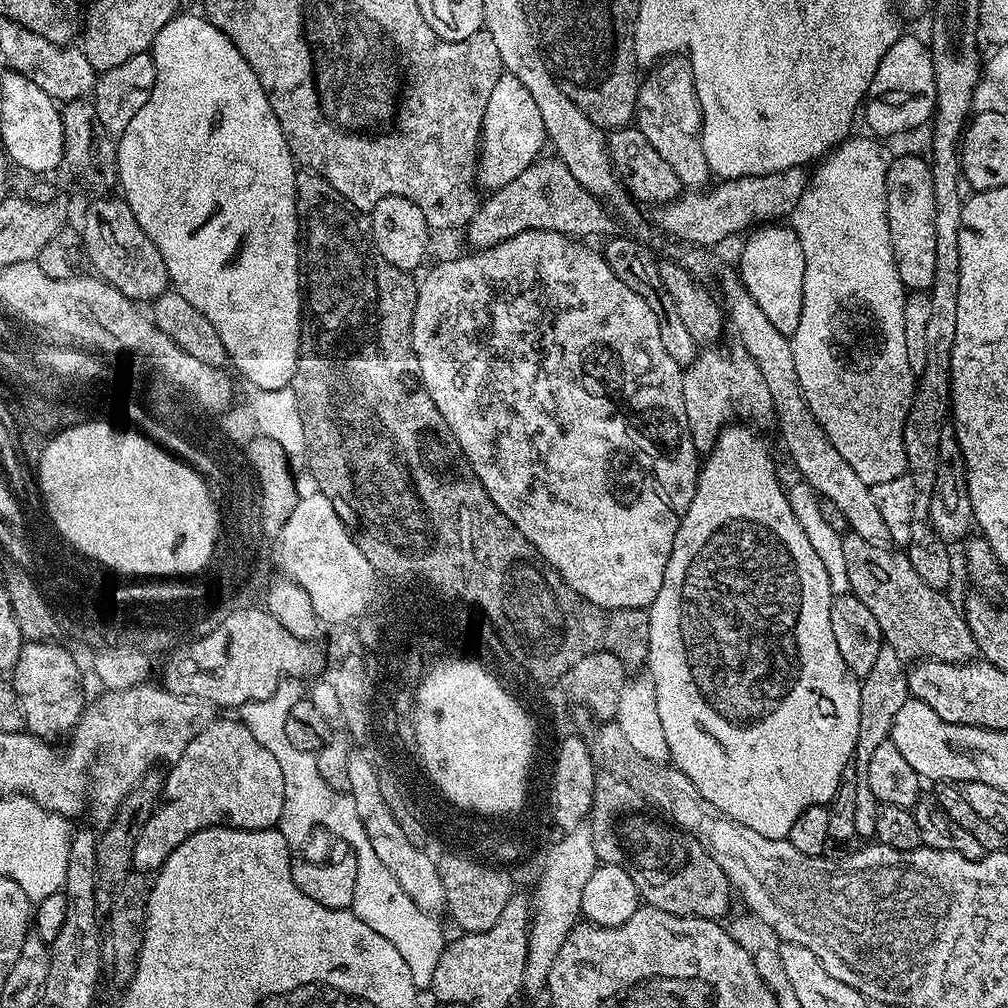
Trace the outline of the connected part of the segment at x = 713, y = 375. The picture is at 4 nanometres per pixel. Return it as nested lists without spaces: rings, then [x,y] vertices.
[[[743,346],[735,347],[724,348],[721,352],[701,351],[704,353],[689,368],[687,365],[683,369],[682,402],[686,402],[686,422],[697,453],[711,452],[720,433],[735,421],[732,420],[735,416],[740,419],[737,421],[753,425],[771,425],[775,421],[776,407],[762,378],[762,370],[758,370],[754,358],[750,358]]]

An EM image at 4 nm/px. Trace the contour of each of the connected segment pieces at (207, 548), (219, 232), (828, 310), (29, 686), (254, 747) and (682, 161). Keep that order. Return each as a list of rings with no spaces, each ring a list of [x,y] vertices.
[[[106,419],[98,426],[86,424],[77,432],[70,432],[65,427],[62,434],[53,438],[44,448],[40,456],[40,479],[38,486],[46,493],[46,502],[51,504],[51,513],[70,542],[81,543],[88,552],[94,553],[99,560],[109,560],[111,564],[124,568],[130,578],[192,578],[204,567],[207,569],[213,563],[212,552],[220,537],[220,511],[208,480],[184,460],[177,458],[172,452],[165,450],[155,441],[147,438],[141,431],[123,432]]]
[[[177,14],[173,16],[170,22],[166,22],[166,26],[162,26],[162,30],[158,30],[158,34],[154,38],[151,46],[152,60],[156,63],[156,85],[152,87],[150,98],[146,102],[148,107],[148,120],[156,120],[156,241],[154,246],[158,246],[158,254],[162,254],[162,258],[166,262],[166,270],[168,271],[168,279],[171,287],[178,294],[182,294],[182,298],[186,298],[186,302],[190,302],[190,306],[194,306],[194,310],[198,310],[206,318],[206,322],[210,322],[210,326],[214,326],[214,330],[218,330],[218,338],[222,338],[222,346],[226,346],[226,354],[230,361],[231,367],[236,367],[248,384],[258,386],[262,390],[278,390],[279,388],[289,387],[296,373],[298,366],[298,358],[300,357],[300,333],[302,331],[302,225],[300,223],[300,215],[296,212],[296,173],[298,171],[297,161],[292,159],[292,151],[288,145],[288,140],[284,137],[282,126],[278,122],[275,110],[270,106],[268,101],[268,93],[265,92],[263,86],[258,82],[258,78],[254,74],[254,70],[246,62],[246,58],[242,58],[242,54],[234,46],[234,42],[230,42],[230,38],[222,30],[218,30],[218,26],[214,26],[203,15],[184,16],[185,14]]]
[[[844,144],[828,161],[825,162],[824,168],[820,168],[810,176],[810,183],[807,190],[802,194],[802,198],[798,202],[798,206],[793,210],[790,217],[790,227],[796,233],[797,238],[802,242],[802,254],[806,258],[806,274],[802,282],[802,318],[798,318],[798,330],[794,330],[794,334],[790,337],[792,342],[792,353],[794,354],[794,370],[798,370],[798,382],[800,389],[804,391],[804,401],[808,403],[808,408],[812,411],[812,416],[820,423],[820,429],[824,431],[828,441],[834,446],[834,450],[838,450],[838,454],[842,454],[842,458],[854,470],[854,474],[858,474],[858,478],[862,478],[862,482],[868,485],[874,485],[878,482],[890,482],[891,480],[901,479],[906,472],[906,451],[903,450],[903,424],[906,422],[907,412],[911,410],[912,396],[916,393],[917,373],[913,372],[910,366],[910,358],[906,358],[906,322],[904,321],[904,301],[906,299],[906,289],[903,282],[898,278],[898,270],[896,263],[892,257],[892,239],[890,238],[890,226],[888,225],[888,203],[886,202],[886,174],[888,173],[889,157],[884,157],[884,152],[876,144]]]
[[[29,639],[22,646],[18,666],[14,666],[10,673],[10,682],[20,695],[27,731],[49,742],[55,741],[55,736],[67,737],[80,723],[86,707],[80,664],[63,648],[63,643],[57,643],[51,644],[47,639],[42,642]]]
[[[239,719],[222,720],[218,724],[201,727],[200,733],[186,746],[186,750],[171,765],[166,772],[162,803],[157,807],[156,813],[146,822],[140,835],[138,846],[134,846],[133,865],[144,870],[147,864],[159,865],[173,852],[188,836],[201,832],[203,828],[223,826],[234,828],[245,823],[244,811],[248,808],[248,792],[264,792],[260,800],[260,808],[264,812],[275,813],[281,807],[284,791],[284,775],[282,766],[278,766],[278,758],[250,734],[250,730]]]
[[[677,54],[661,59],[653,68],[656,69],[648,77],[643,77],[636,96],[635,127],[640,129],[646,142],[650,142],[650,146],[654,146],[654,150],[658,150],[658,154],[670,162],[670,167],[674,174],[678,174],[685,189],[703,189],[713,179],[713,174],[700,141],[702,117],[700,99],[696,97],[696,83],[692,77],[692,64],[683,55]]]

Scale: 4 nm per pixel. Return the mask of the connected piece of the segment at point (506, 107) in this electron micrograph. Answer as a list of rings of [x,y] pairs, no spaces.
[[[502,74],[498,78],[498,86],[490,94],[490,102],[486,102],[486,114],[480,127],[480,151],[476,165],[476,179],[479,187],[495,190],[514,182],[522,170],[526,170],[535,160],[541,159],[540,152],[546,148],[546,137],[542,126],[542,114],[534,98],[530,98],[530,90],[518,82],[518,78]]]

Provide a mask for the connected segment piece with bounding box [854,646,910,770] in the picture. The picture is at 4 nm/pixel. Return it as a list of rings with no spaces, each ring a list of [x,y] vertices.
[[[887,646],[881,647],[878,658],[870,670],[860,680],[860,713],[858,714],[858,742],[854,764],[860,770],[867,769],[874,750],[882,746],[893,735],[897,727],[902,706],[910,699],[906,664],[900,661],[901,653]]]

